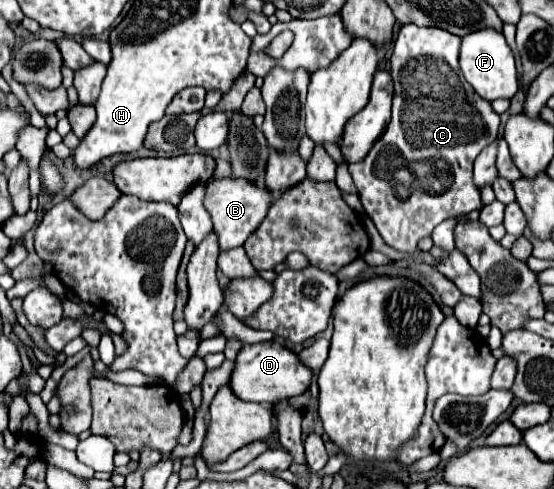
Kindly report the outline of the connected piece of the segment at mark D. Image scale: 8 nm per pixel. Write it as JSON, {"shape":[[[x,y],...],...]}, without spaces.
{"shape":[[[261,342],[261,344],[245,344],[235,358],[235,368],[229,380],[231,390],[237,398],[245,402],[259,402],[259,404],[277,404],[281,400],[293,398],[303,394],[313,378],[313,370],[305,368],[297,356],[283,348],[277,342]]]}

